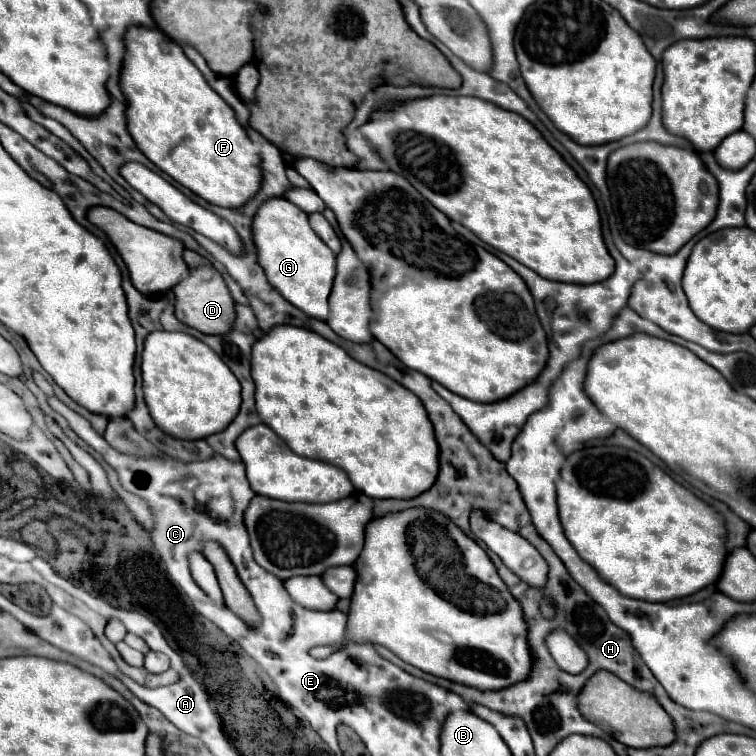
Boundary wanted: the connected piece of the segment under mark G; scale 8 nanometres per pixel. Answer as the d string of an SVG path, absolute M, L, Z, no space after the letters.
M271 198L255 214L253 234L259 250L259 264L265 268L269 282L283 294L283 298L287 298L307 316L327 320L327 300L335 278L335 254L313 232L309 214L285 198Z

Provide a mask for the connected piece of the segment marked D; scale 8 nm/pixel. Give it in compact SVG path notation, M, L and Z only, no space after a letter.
M185 250L183 258L189 266L189 276L173 288L177 298L175 316L203 334L227 334L235 322L235 300L231 298L223 276L209 264L209 260L205 260L193 250Z

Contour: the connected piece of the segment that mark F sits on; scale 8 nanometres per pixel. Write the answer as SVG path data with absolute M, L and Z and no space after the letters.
M133 26L125 32L123 38L127 52L121 72L121 88L129 100L129 132L139 150L157 168L161 168L165 174L189 188L199 198L223 208L241 208L243 204L247 204L261 186L261 154L249 140L245 128L237 122L235 110L227 106L227 102L223 102L223 98L219 98L215 90L211 90L197 66L183 54L181 46L171 42L161 30Z

